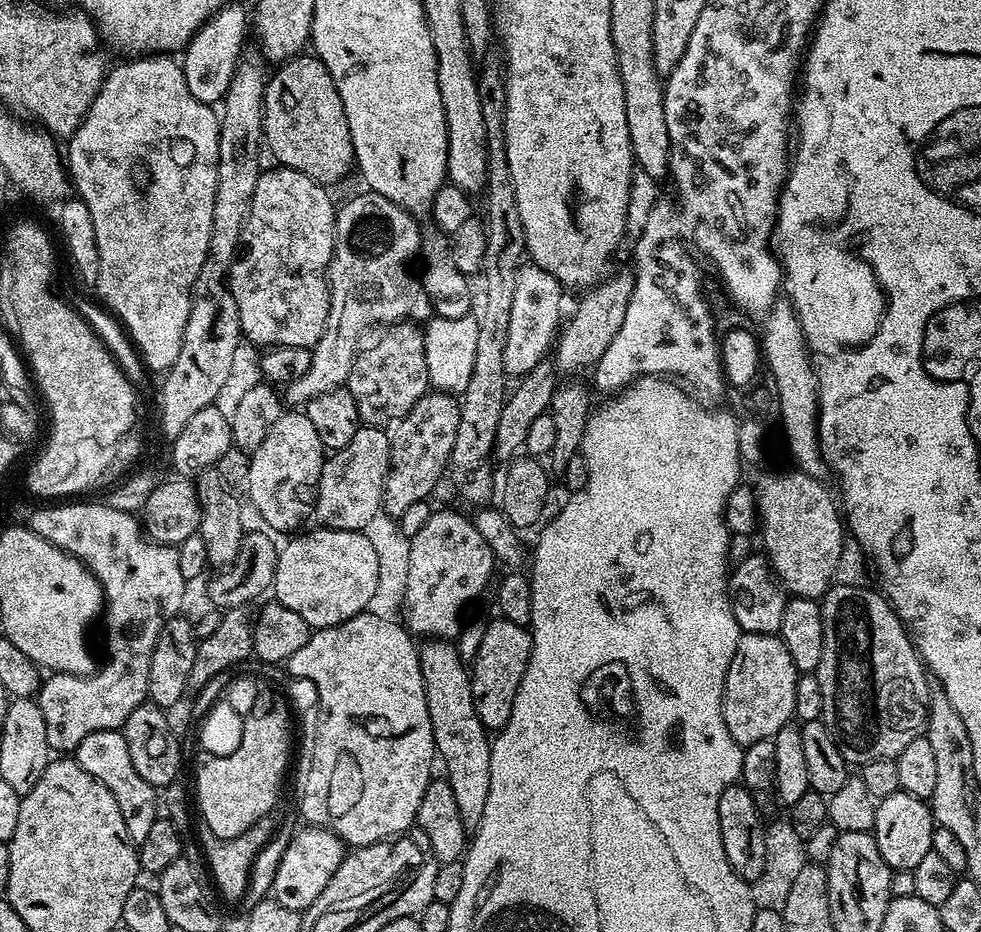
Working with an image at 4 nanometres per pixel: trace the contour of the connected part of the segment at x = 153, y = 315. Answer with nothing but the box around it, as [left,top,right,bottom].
[66,54,220,374]

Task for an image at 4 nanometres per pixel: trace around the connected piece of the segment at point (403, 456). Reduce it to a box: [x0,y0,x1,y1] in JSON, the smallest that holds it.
[383,390,460,518]

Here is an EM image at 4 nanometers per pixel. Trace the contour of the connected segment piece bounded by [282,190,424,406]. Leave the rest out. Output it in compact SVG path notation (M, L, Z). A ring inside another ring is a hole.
M364 190L364 193L358 196L352 196L343 205L342 203L337 207L336 210L336 245L332 251L332 263L328 265L328 282L330 285L330 314L328 315L328 321L324 327L324 333L322 338L318 343L312 348L312 361L310 362L310 370L306 370L306 374L302 374L302 378L298 378L294 382L290 382L283 389L282 399L283 403L288 406L307 406L314 398L318 398L318 394L326 394L327 392L333 392L336 388L342 388L347 385L348 375L350 370L354 366L358 353L361 351L362 343L360 344L360 339L363 338L364 332L376 325L384 324L383 326L391 326L395 323L399 323L407 316L412 308L416 304L417 298L420 298L422 292L422 284L419 277L412 276L412 262L417 260L419 254L421 253L424 241L424 234L421 234L420 228L415 221L417 220L413 213L406 211L402 207L398 207L396 203L390 202L388 198L383 198L383 196L377 194L371 190Z

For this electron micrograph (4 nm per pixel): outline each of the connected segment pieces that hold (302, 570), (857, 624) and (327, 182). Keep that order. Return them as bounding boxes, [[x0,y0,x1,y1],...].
[[272,527,379,630],[814,582,930,766],[263,54,356,186]]

